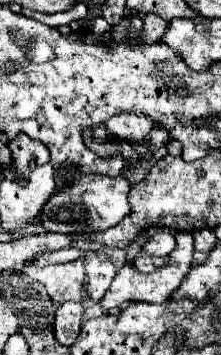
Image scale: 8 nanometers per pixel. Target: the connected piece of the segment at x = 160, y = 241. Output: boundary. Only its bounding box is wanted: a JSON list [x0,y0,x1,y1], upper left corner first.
[142,231,176,257]

